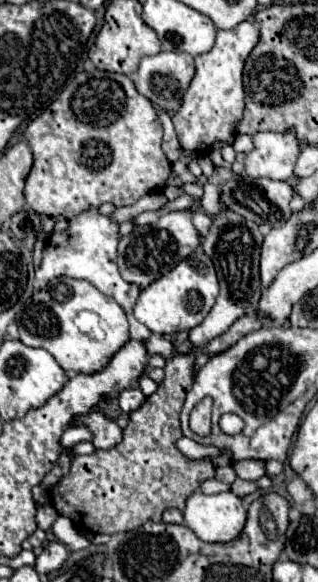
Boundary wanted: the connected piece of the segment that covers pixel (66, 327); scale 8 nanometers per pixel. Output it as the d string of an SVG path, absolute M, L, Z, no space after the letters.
M67 276L53 278L43 290L33 294L29 308L17 318L21 342L45 348L63 370L93 374L129 340L129 324L123 308L87 280Z

